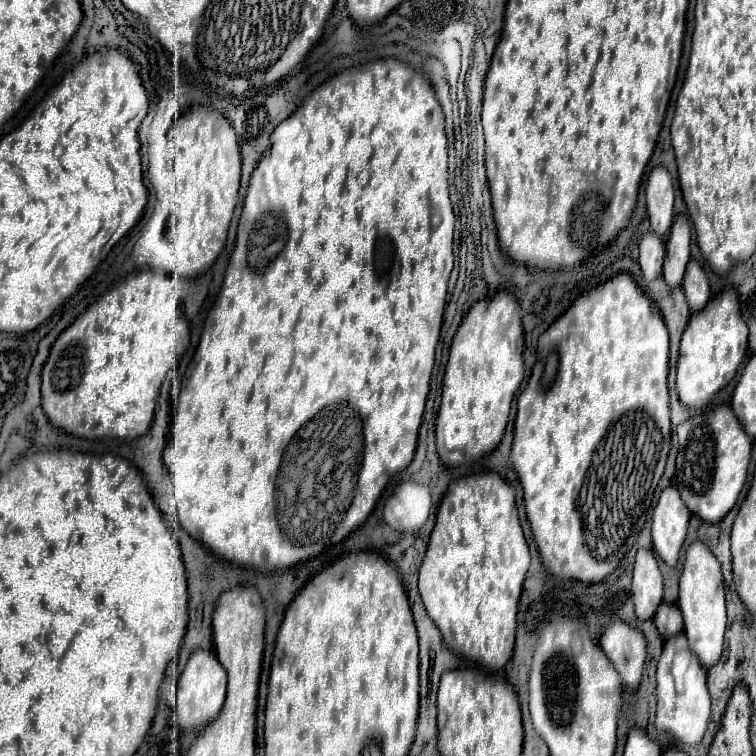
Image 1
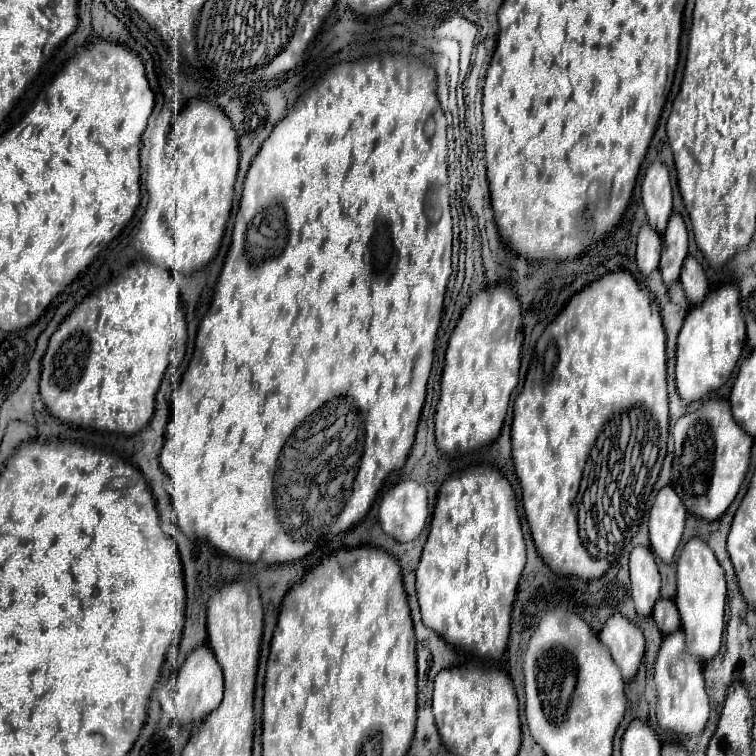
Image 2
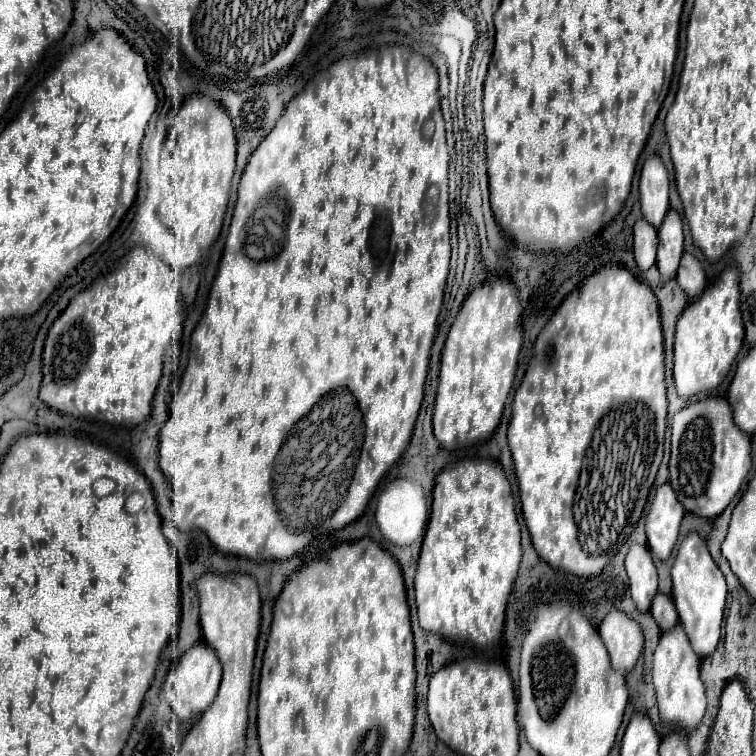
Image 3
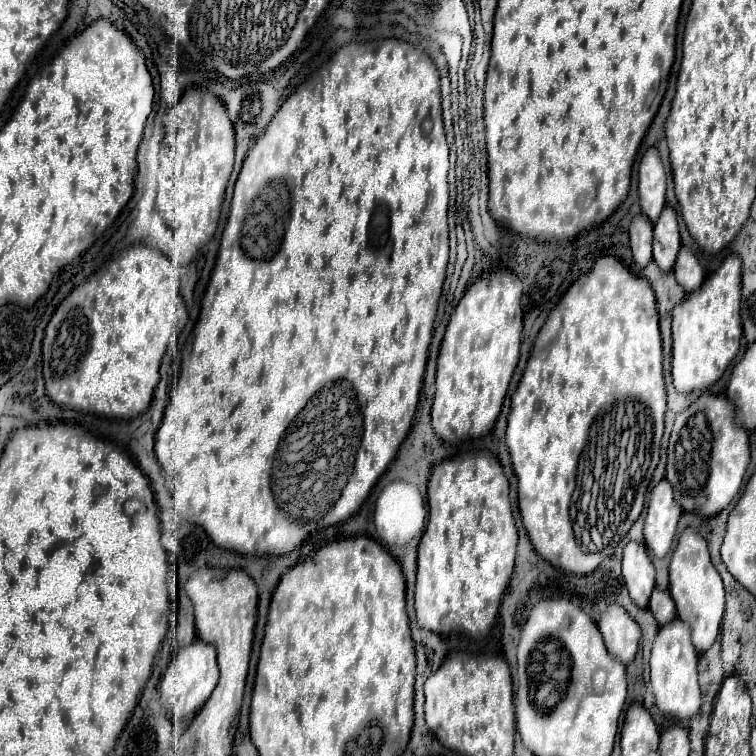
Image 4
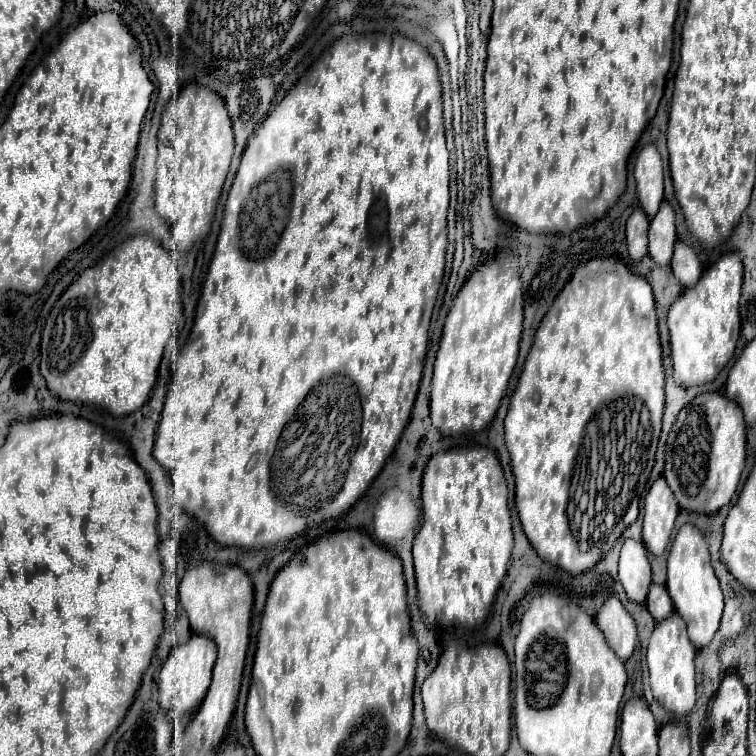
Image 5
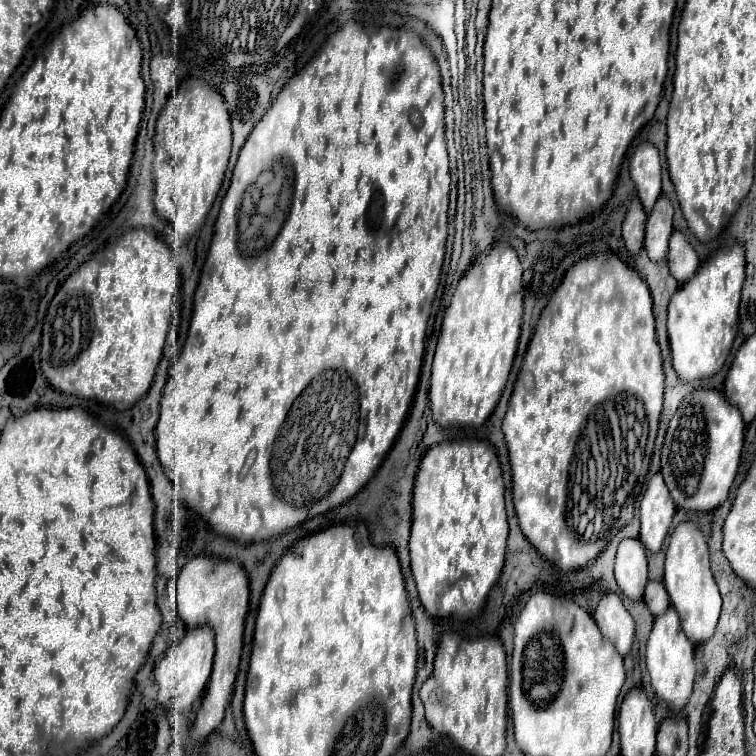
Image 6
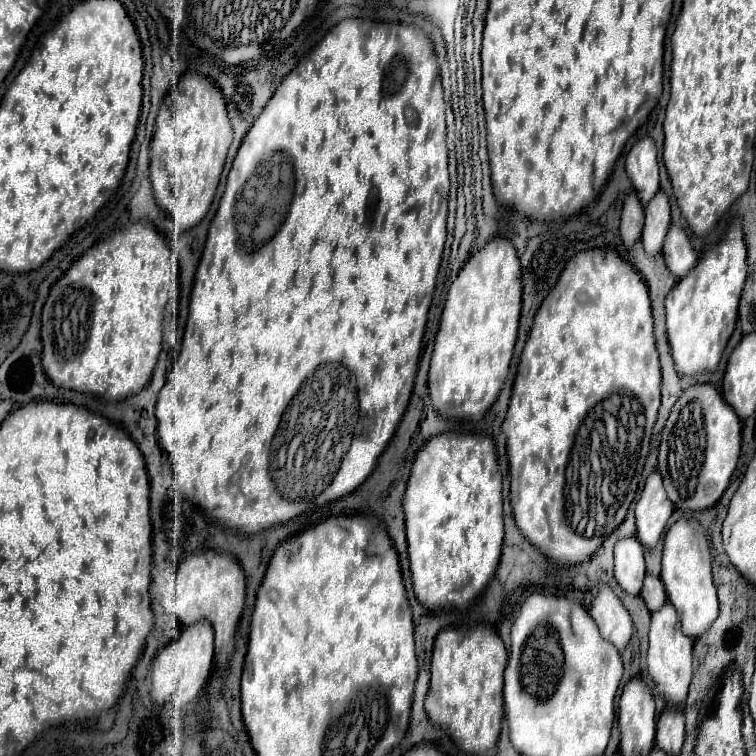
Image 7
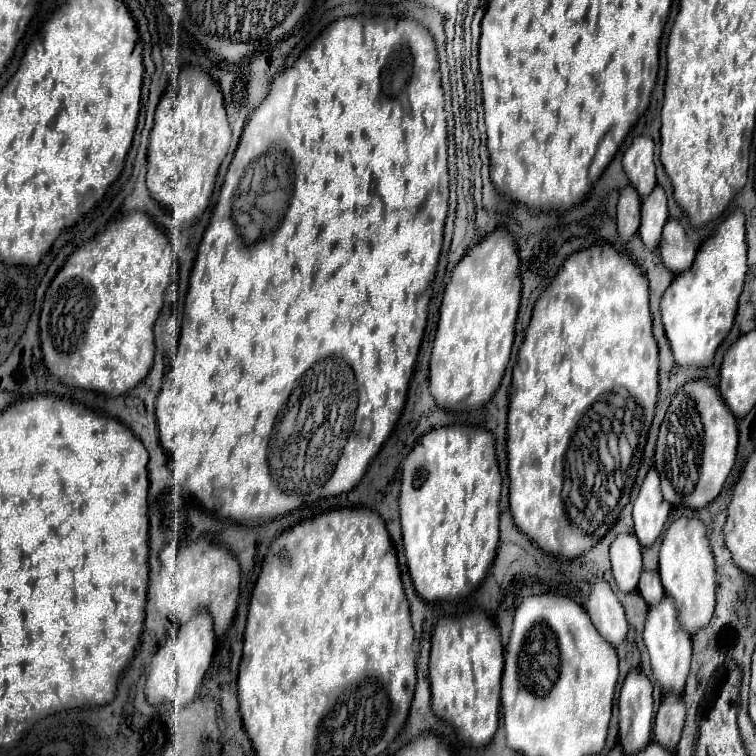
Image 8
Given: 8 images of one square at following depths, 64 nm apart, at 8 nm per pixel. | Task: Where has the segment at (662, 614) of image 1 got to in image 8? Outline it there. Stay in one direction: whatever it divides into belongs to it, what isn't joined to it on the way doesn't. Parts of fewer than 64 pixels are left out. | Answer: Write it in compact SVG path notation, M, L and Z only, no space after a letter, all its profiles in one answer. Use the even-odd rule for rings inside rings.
M642 572L640 582L638 582L638 592L642 594L642 598L648 604L656 604L660 602L660 598L664 596L664 588L660 584L658 572Z

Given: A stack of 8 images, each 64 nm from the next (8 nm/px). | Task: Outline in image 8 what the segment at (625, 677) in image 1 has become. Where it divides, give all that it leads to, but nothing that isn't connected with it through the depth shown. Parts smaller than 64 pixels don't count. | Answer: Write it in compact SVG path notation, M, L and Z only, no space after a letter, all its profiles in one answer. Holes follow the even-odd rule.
M596 578L592 582L584 610L588 612L588 616L592 618L592 624L596 626L598 634L606 642L610 642L612 646L618 646L626 638L628 622L624 616L624 608L618 602L612 588L602 578Z

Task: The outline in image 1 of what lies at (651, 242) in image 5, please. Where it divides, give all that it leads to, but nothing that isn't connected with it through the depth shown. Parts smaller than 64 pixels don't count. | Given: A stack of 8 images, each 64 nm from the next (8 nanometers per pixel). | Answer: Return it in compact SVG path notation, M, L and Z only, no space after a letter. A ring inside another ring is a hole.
M678 214L674 218L668 242L666 242L666 256L664 256L664 282L672 288L682 284L682 276L684 276L684 268L686 262L690 260L690 226L688 220Z

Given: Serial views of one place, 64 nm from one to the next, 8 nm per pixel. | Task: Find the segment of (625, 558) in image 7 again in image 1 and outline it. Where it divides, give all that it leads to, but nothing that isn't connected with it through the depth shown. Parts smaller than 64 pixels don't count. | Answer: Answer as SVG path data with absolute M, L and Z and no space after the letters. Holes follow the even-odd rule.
M640 548L634 560L632 572L632 596L636 616L640 620L650 620L656 614L656 606L662 602L662 574L652 550Z

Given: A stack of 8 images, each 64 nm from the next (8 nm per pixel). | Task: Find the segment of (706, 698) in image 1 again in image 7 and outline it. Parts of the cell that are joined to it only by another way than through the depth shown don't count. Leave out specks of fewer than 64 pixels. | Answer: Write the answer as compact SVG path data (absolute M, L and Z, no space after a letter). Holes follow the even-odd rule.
M666 602L660 610L652 612L652 622L648 630L648 674L656 682L658 692L666 698L670 704L682 704L688 694L688 684L692 678L692 646L694 640L688 638L680 626L676 610L670 602Z

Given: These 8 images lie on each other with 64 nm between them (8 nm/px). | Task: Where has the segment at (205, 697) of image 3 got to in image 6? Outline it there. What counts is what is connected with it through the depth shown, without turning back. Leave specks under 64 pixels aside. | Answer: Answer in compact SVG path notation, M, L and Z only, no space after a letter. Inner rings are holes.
M198 626L194 630L188 630L186 636L170 646L166 654L156 660L154 666L154 678L158 684L156 702L162 706L170 706L176 712L182 712L192 706L192 702L204 692L210 672L212 672L212 658L214 658L214 632L210 626Z

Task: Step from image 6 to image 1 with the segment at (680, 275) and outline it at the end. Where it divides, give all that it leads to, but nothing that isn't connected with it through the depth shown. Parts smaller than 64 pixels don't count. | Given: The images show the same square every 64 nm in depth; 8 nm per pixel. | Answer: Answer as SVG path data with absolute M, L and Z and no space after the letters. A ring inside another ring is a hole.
M696 260L688 262L682 288L686 292L688 306L692 306L692 312L702 310L706 306L706 302L710 298L710 286L708 286L708 278L706 278L702 266Z

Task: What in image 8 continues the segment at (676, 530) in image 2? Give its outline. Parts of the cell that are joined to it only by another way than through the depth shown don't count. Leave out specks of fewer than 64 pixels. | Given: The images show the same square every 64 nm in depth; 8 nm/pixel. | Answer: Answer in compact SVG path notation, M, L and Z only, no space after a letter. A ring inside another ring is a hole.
M654 468L648 470L644 484L634 500L634 534L642 546L652 546L654 540L660 536L664 522L670 514L670 504L662 498L660 492L660 478Z

